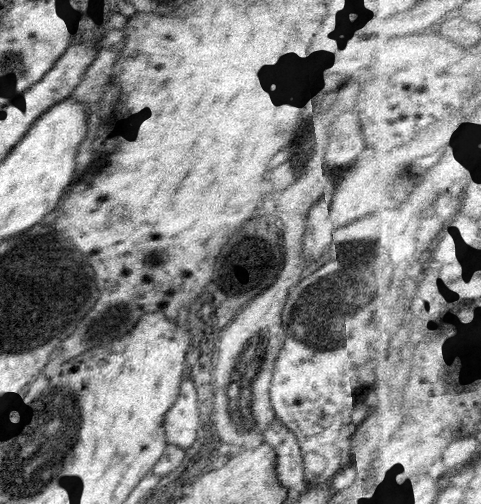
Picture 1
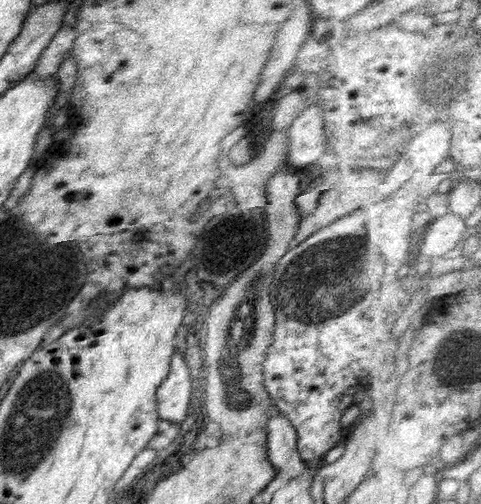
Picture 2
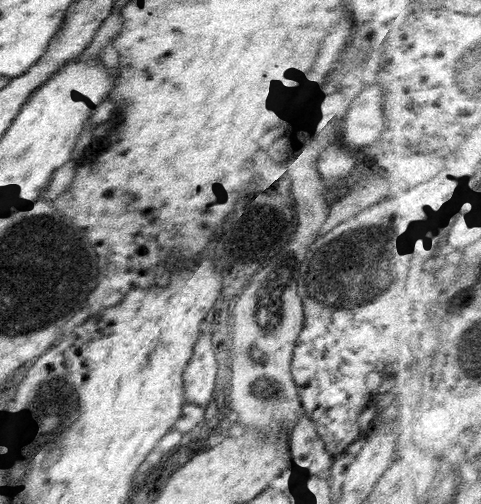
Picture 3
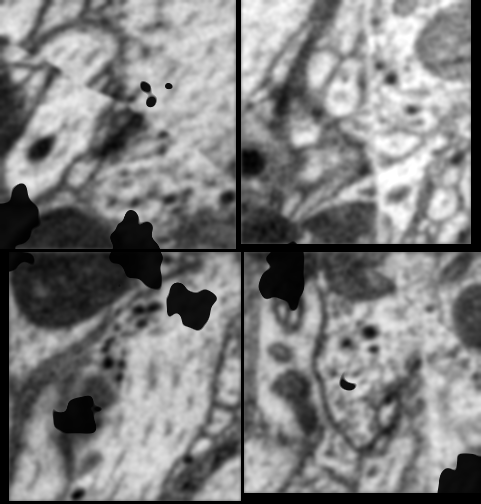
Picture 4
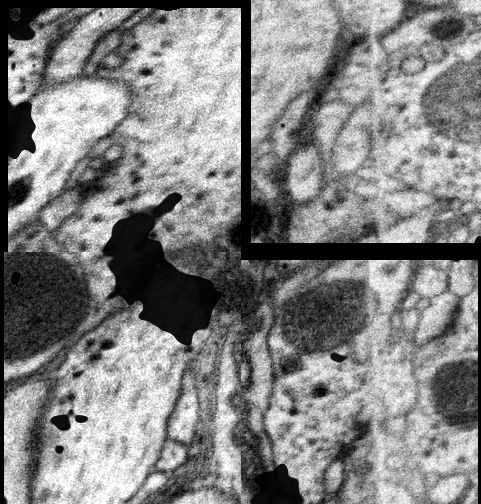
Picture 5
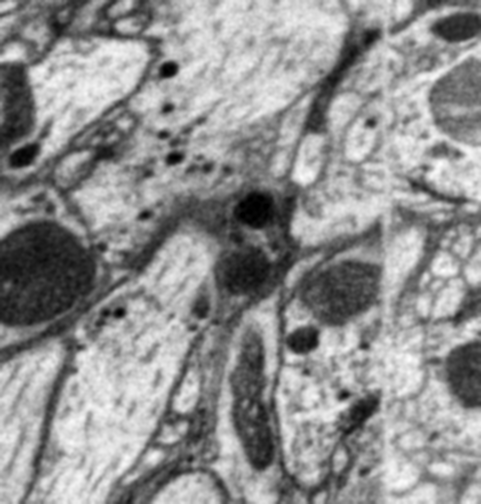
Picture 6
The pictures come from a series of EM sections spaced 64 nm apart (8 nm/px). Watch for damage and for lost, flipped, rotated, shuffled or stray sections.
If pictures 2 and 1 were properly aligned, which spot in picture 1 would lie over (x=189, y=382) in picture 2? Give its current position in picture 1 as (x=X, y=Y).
(x=198, y=405)

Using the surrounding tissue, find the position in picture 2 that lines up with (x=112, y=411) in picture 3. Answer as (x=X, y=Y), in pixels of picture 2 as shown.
(x=87, y=427)

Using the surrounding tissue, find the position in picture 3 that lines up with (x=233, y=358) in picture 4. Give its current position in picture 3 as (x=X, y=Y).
(x=206, y=352)

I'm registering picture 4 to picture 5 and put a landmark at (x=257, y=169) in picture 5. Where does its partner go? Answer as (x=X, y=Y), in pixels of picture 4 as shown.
(x=251, y=114)

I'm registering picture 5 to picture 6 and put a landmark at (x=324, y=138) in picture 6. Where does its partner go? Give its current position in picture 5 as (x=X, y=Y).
(x=316, y=145)

